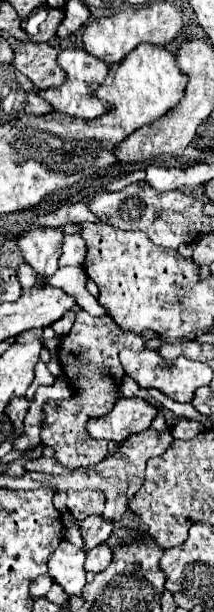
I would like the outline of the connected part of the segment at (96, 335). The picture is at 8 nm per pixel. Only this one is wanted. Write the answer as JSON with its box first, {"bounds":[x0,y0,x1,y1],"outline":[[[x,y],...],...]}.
{"bounds":[40,310,148,470],"outline":[[[80,310],[76,314],[72,330],[60,340],[58,346],[58,360],[62,364],[64,376],[72,388],[72,398],[66,400],[48,400],[42,408],[44,420],[40,430],[42,444],[54,448],[54,458],[74,470],[80,466],[94,466],[100,460],[106,458],[106,440],[90,438],[86,430],[86,422],[96,416],[108,414],[120,394],[120,384],[124,378],[124,370],[118,362],[118,352],[122,348],[144,348],[148,338],[142,334],[130,334],[128,330],[122,330],[120,326],[114,326],[114,320],[108,316],[90,316],[88,312]]]}

